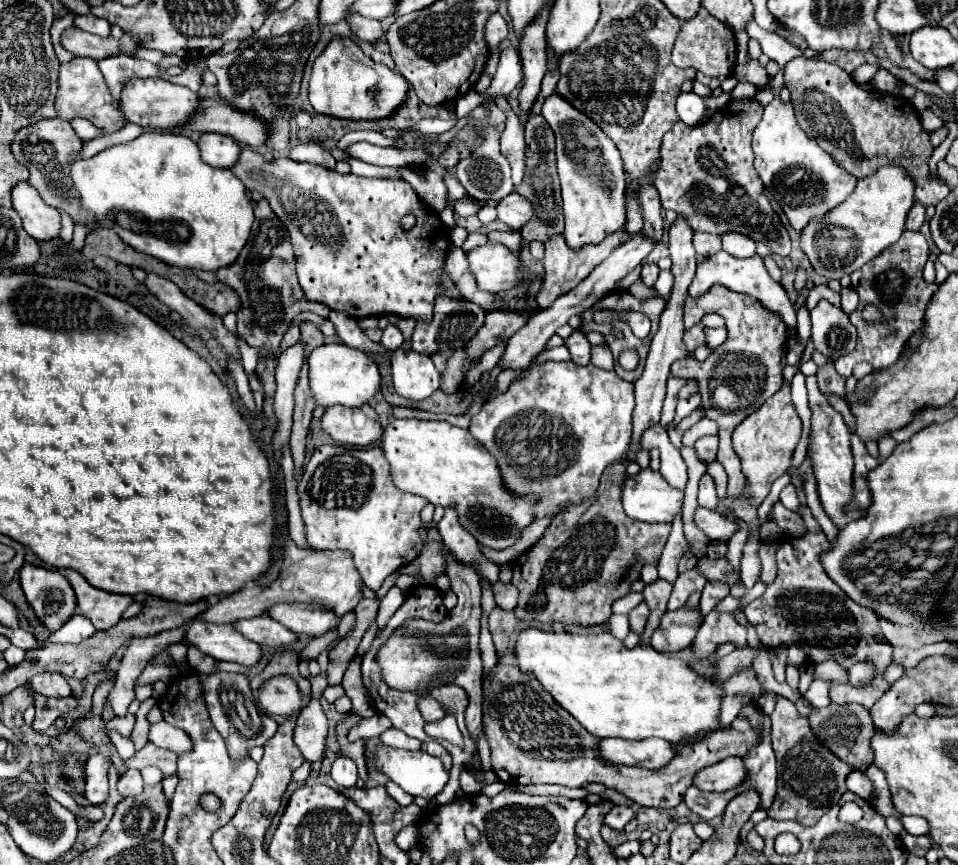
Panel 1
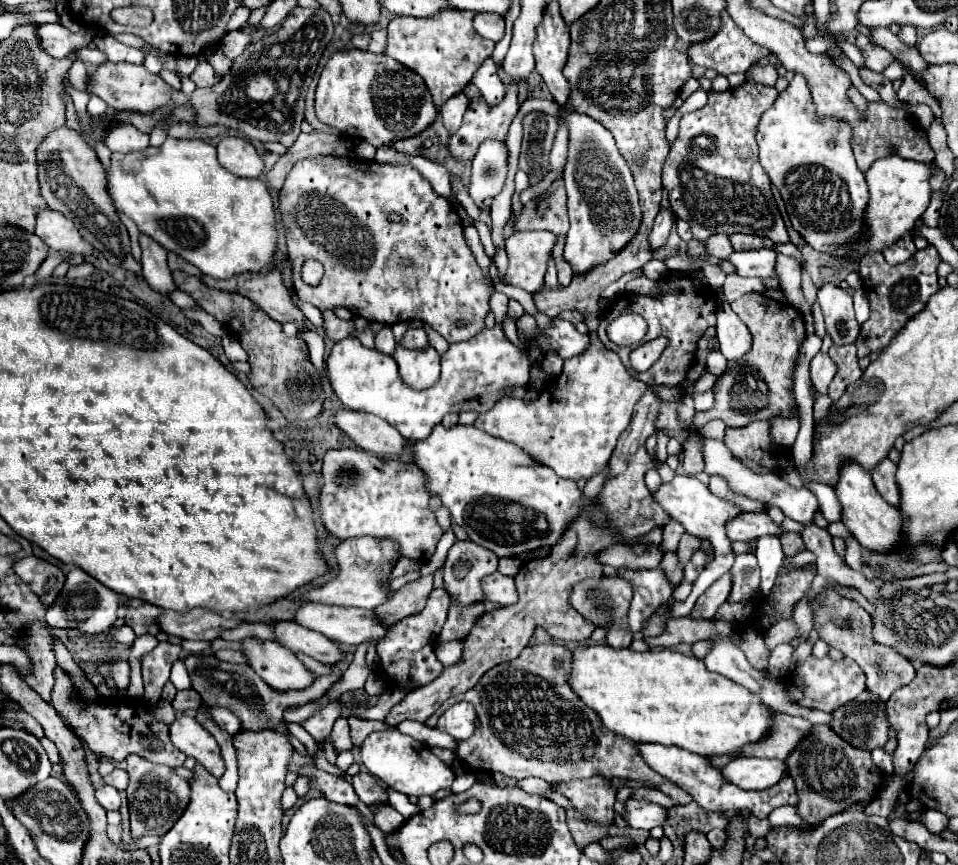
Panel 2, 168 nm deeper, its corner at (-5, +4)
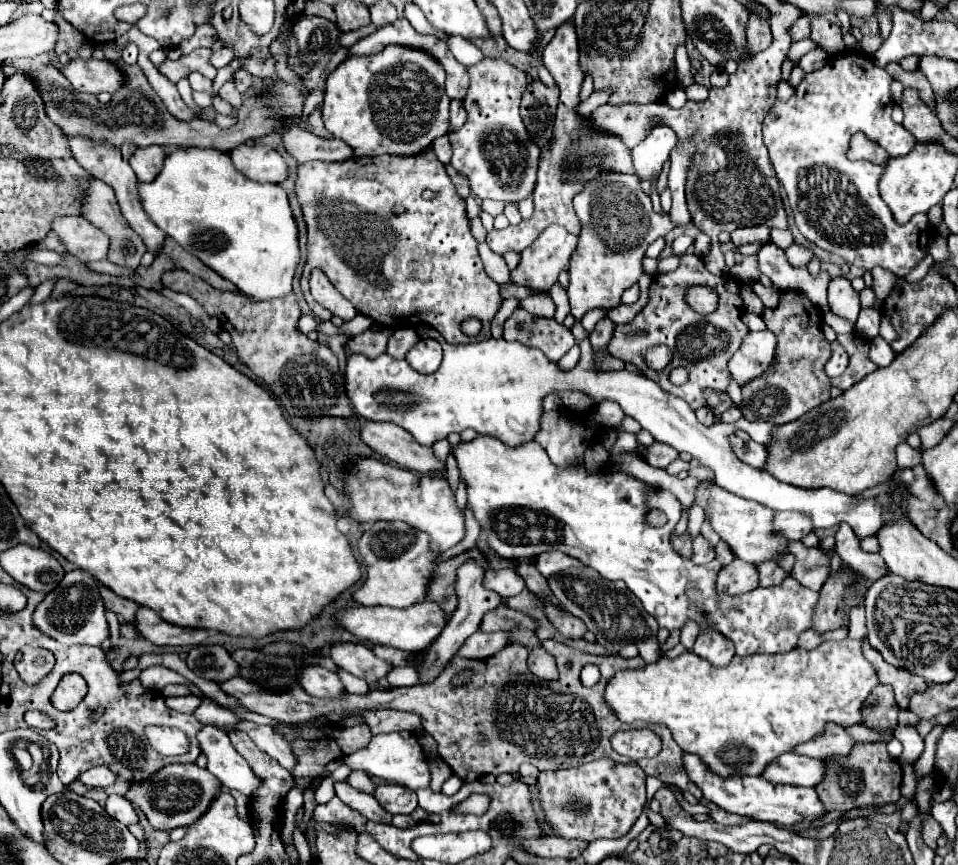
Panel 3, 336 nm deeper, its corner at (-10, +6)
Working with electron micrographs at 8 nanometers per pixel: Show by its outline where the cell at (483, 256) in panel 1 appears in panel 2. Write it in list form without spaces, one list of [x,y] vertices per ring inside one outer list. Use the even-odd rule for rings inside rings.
[[[517,232],[507,238],[509,268],[505,284],[523,288],[527,292],[537,292],[543,286],[547,272],[547,262],[553,254],[557,236],[553,232]]]

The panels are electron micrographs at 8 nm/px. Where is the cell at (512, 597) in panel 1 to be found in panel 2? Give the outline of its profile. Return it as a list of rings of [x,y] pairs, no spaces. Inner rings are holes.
[[[493,572],[489,576],[485,576],[485,580],[481,580],[483,592],[487,596],[487,600],[497,602],[501,606],[509,606],[513,602],[517,602],[517,588],[511,576],[503,576],[499,572]]]

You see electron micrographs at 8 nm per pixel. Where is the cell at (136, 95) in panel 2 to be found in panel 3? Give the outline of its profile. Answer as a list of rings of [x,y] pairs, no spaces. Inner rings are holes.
[[[70,60],[68,66],[62,66],[62,74],[68,78],[74,90],[86,92],[86,94],[100,94],[110,92],[116,94],[116,90],[122,88],[122,82],[126,82],[126,74],[118,70],[108,60]]]

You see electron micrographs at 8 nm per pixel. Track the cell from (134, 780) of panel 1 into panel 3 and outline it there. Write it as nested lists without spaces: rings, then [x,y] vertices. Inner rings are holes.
[[[94,766],[94,768],[86,770],[84,774],[80,774],[78,780],[84,782],[88,788],[96,788],[96,786],[108,788],[108,786],[112,786],[116,782],[116,778],[118,776],[112,770],[106,770],[106,766]]]

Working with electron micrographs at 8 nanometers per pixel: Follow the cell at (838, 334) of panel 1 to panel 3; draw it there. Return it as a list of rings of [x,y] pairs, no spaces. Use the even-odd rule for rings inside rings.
[[[832,278],[828,284],[828,304],[832,314],[838,318],[844,318],[848,322],[856,322],[860,312],[860,300],[858,292],[850,286],[848,278]]]

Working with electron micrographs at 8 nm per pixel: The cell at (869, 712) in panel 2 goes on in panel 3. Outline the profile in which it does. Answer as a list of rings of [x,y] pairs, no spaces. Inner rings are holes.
[[[878,684],[866,698],[866,702],[862,704],[862,716],[864,716],[864,726],[878,730],[878,732],[886,732],[886,730],[894,730],[896,728],[896,718],[898,718],[898,704],[894,700],[894,692],[892,686],[886,684]]]

